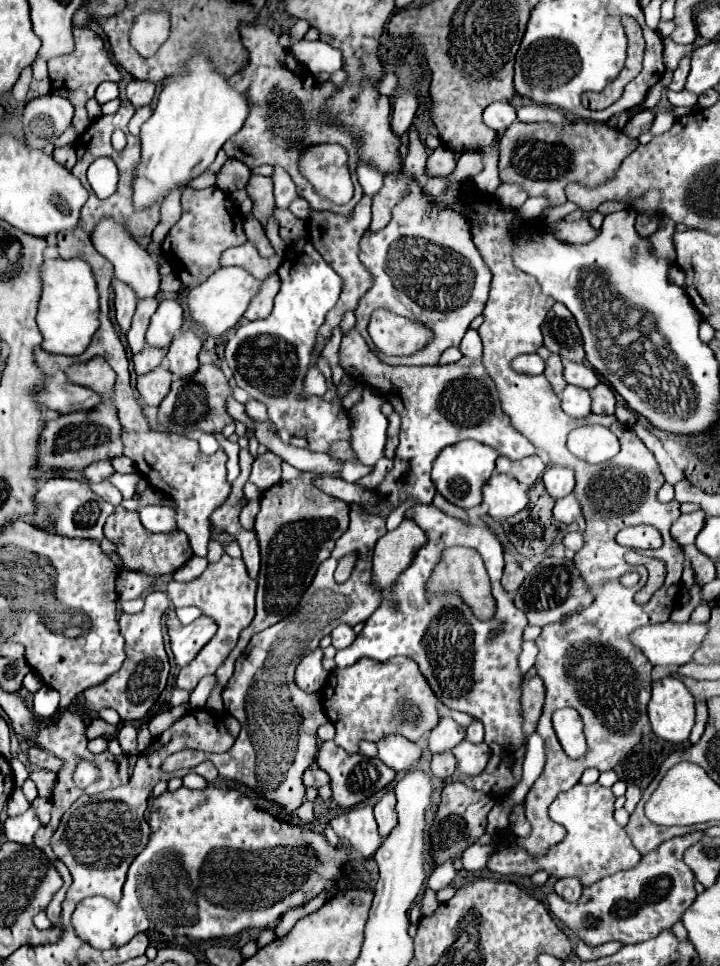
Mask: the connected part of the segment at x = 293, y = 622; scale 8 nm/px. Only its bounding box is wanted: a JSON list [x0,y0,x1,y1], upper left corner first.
[164,507,386,813]

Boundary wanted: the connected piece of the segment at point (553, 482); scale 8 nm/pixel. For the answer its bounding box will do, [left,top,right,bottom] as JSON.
[542,465,574,499]

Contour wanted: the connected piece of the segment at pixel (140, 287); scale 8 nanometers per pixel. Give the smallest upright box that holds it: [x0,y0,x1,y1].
[92,219,160,299]

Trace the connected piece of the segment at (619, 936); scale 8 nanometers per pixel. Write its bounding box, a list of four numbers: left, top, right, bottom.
[546,831,704,945]

